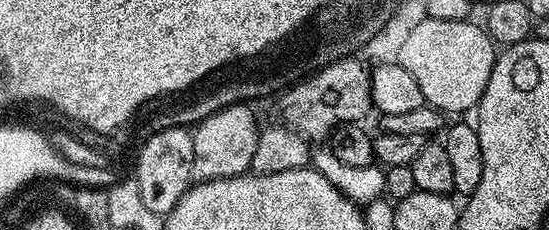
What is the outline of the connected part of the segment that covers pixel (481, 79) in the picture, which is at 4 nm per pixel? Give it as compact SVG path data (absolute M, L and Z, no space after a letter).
M425 17L408 33L397 61L415 76L415 84L419 84L428 105L446 115L461 116L464 110L472 111L481 101L497 55L495 43L484 25L476 26L473 20Z

